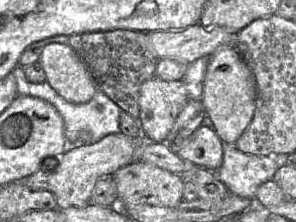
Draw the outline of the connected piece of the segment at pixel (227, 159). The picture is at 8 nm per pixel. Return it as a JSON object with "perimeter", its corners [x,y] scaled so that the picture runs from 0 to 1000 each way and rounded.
{"perimeter":[[[750,640],[753,734],[726,775],[770,860],[865,901],[872,842],[922,806],[946,752],[926,703],[824,694],[791,653]]]}

